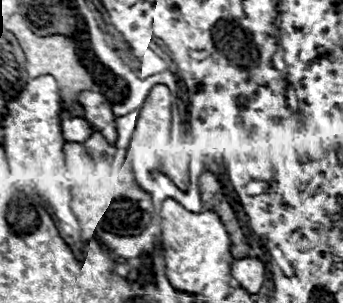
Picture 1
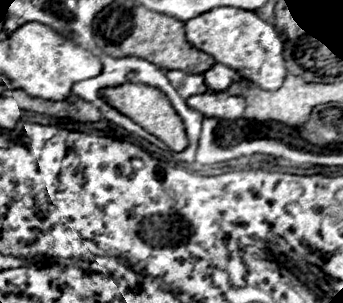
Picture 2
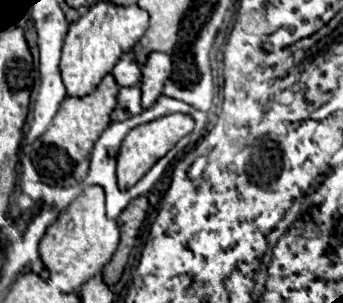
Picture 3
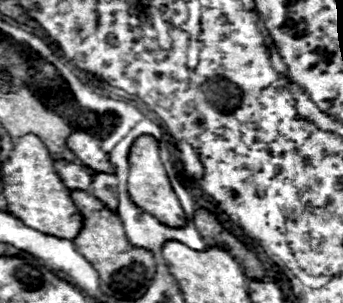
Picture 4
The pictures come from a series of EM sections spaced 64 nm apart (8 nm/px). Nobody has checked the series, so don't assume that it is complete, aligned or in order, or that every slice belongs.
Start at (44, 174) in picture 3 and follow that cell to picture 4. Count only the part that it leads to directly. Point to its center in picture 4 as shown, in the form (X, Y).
(125, 270)

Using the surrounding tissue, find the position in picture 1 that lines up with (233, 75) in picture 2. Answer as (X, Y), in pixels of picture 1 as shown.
(65, 119)

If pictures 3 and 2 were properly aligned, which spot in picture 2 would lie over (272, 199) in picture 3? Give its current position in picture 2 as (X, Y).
(122, 243)

